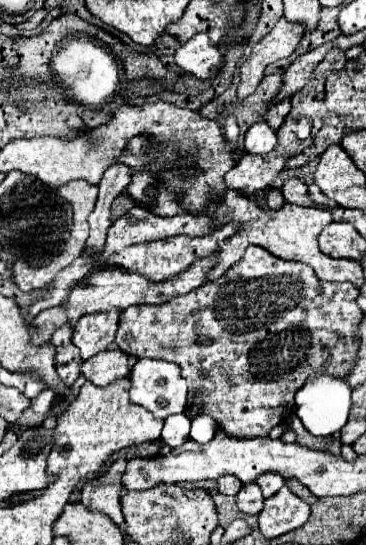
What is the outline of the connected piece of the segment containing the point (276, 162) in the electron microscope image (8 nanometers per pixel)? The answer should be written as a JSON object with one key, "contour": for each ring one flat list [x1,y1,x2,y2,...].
{"contour":[[292,131,284,139,290,139,290,141,280,141,280,135,278,135,276,147,264,159,262,157,256,159,256,155,240,157,236,165,224,175,226,189,234,189,246,197,256,195,258,191,264,191,264,187,268,187,274,181,274,177,284,169,286,159,300,153,304,149,304,143,308,143,308,141,296,139]]}

